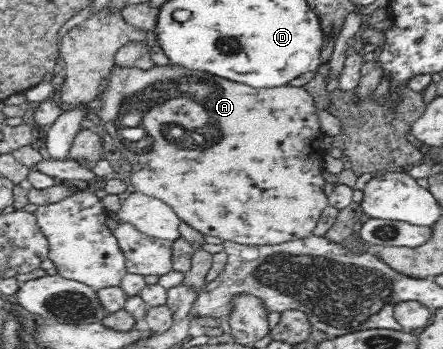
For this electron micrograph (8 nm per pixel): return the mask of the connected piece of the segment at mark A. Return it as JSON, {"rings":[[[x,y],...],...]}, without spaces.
{"rings":[[[175,65],[155,66],[148,70],[139,68],[114,68],[110,78],[105,82],[100,98],[103,107],[99,112],[100,120],[113,138],[115,148],[131,163],[130,187],[135,192],[155,197],[173,208],[174,213],[201,234],[213,235],[225,241],[234,241],[243,245],[277,245],[285,241],[293,241],[311,235],[315,229],[321,212],[327,205],[328,196],[323,192],[325,180],[320,165],[325,150],[322,147],[323,133],[320,131],[317,107],[311,95],[302,87],[289,85],[275,88],[255,88],[235,81],[227,81],[215,75],[197,75],[183,71]]]}

